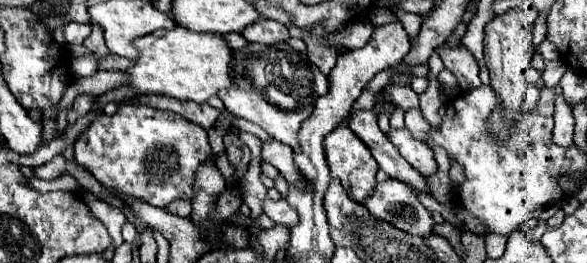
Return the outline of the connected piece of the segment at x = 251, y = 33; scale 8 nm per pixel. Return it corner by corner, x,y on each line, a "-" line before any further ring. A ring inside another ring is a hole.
272,19
256,21
256,25
248,27
248,31
242,31
242,35
246,37
246,41
256,41
256,43
280,43
290,39
288,27

